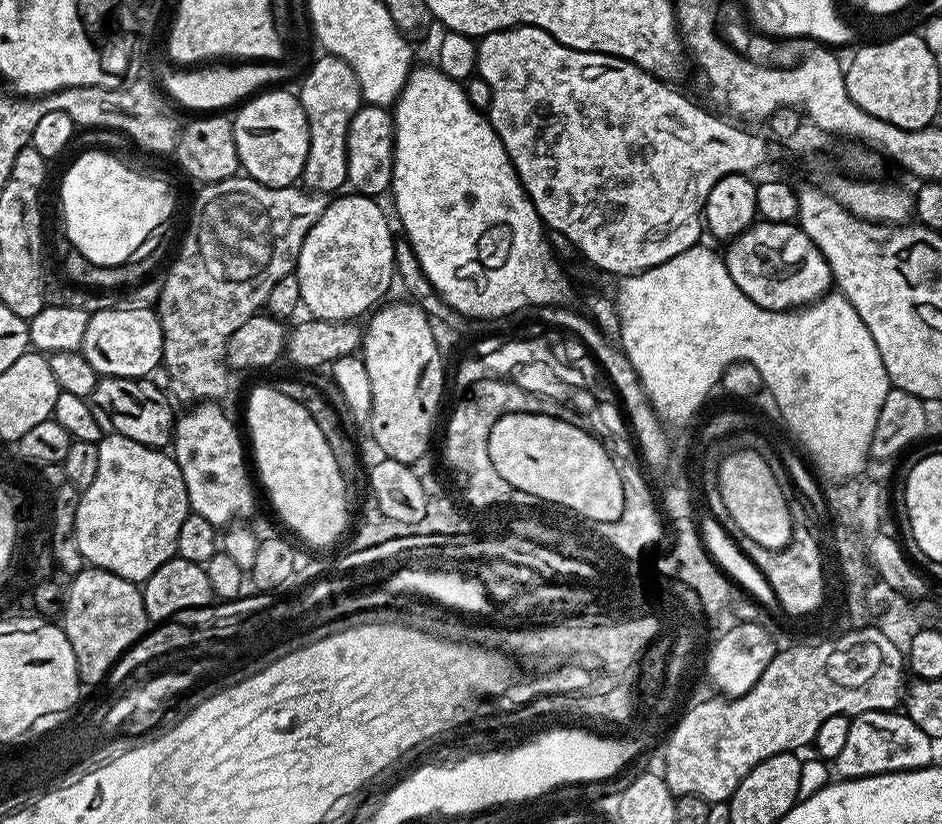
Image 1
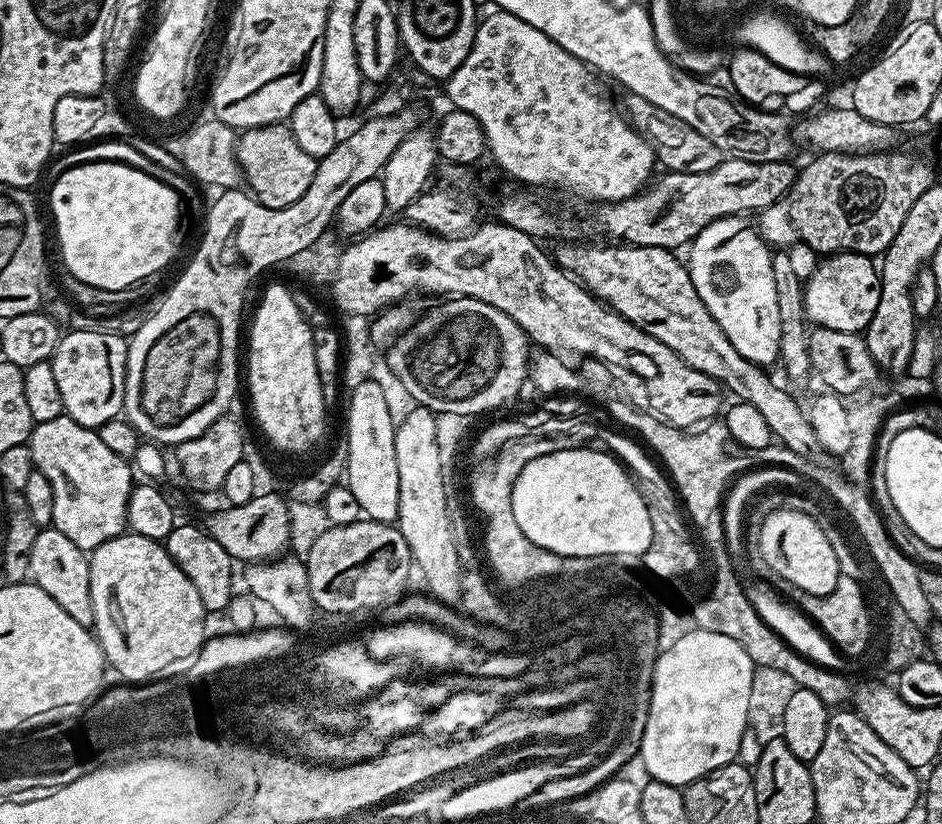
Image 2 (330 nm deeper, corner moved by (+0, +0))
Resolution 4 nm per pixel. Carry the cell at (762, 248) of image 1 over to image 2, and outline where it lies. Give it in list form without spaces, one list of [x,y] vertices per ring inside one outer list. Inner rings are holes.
[[[837,252],[825,255],[817,263],[814,274],[803,285],[803,289],[804,314],[813,325],[863,333],[870,318],[874,318],[874,310],[878,310],[880,273],[869,257],[857,252]]]

